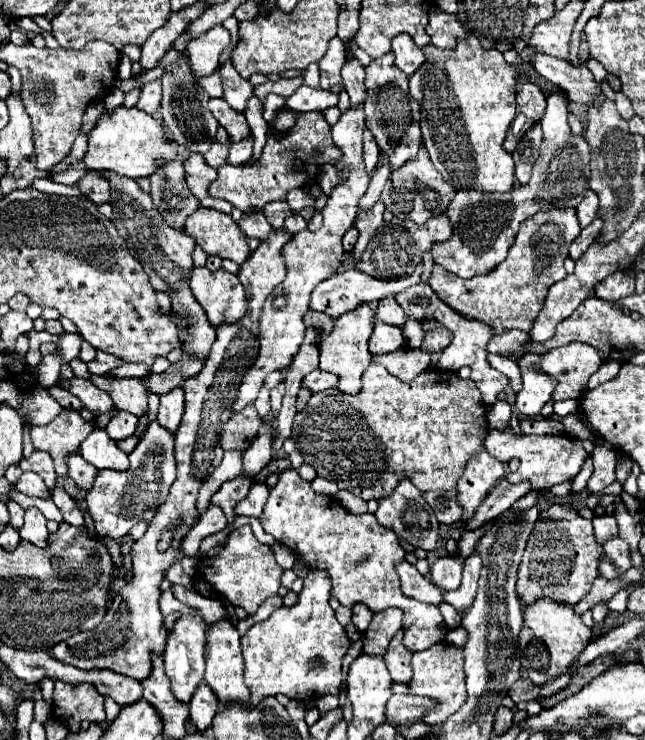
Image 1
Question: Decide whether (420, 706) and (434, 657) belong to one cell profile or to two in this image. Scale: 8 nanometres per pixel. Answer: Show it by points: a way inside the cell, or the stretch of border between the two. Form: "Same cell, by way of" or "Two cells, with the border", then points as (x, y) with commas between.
Two cells, with the border (410, 694), (431, 697), (432, 699), (437, 699), (439, 701), (439, 705), (429, 715), (426, 715), (426, 717), (424, 717), (423, 722)

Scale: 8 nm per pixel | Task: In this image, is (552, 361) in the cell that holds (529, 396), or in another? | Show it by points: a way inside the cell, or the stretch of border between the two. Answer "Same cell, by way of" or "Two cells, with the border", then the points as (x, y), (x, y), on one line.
Two cells, with the border (542, 354), (542, 360), (538, 367), (557, 381), (557, 387), (552, 395), (552, 399)

